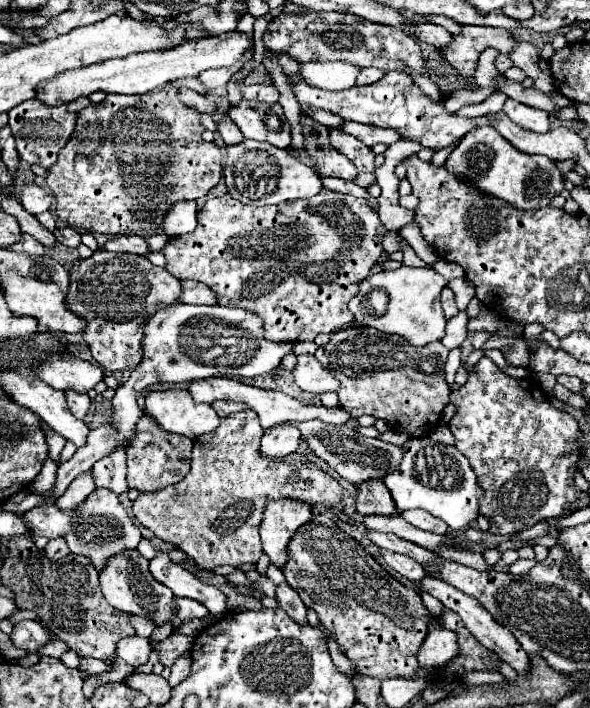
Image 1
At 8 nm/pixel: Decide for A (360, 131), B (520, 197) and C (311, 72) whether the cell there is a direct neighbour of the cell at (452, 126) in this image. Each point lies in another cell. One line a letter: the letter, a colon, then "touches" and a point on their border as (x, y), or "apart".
A: touches (376, 125)
B: touches (466, 133)
C: touches (317, 86)

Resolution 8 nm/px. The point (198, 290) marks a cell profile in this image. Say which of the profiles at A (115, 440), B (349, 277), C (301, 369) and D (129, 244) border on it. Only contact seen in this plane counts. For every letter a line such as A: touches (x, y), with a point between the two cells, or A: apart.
A: touches (198, 304)
B: touches (205, 285)
C: apart
D: apart

